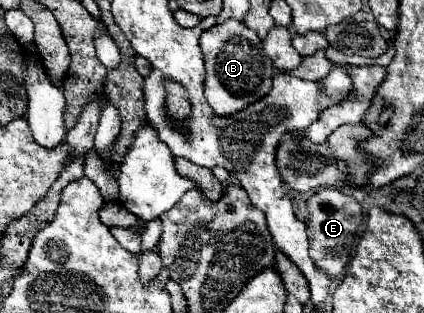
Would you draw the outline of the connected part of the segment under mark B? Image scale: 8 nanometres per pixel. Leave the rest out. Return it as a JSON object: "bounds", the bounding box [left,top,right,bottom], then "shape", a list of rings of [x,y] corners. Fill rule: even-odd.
{"bounds":[200,20,274,116],"shape":[[[226,20],[218,26],[212,26],[200,36],[200,48],[206,64],[204,96],[218,116],[232,116],[244,110],[272,88],[274,66],[264,54],[262,40],[242,22]]]}

